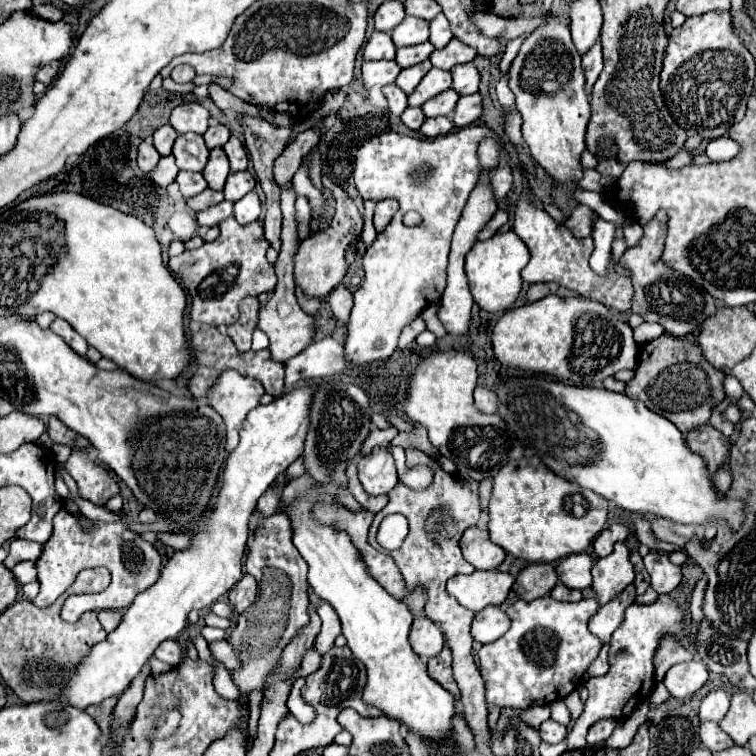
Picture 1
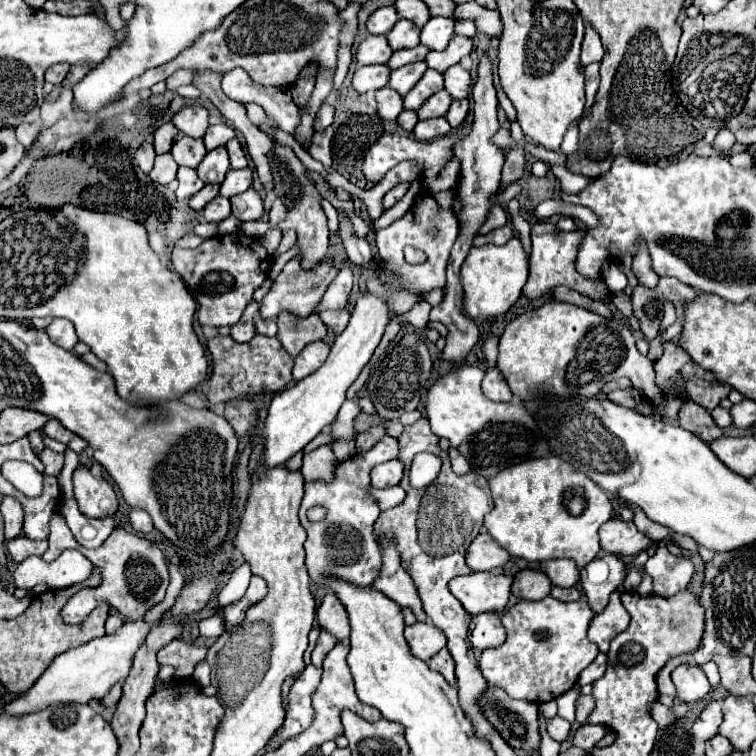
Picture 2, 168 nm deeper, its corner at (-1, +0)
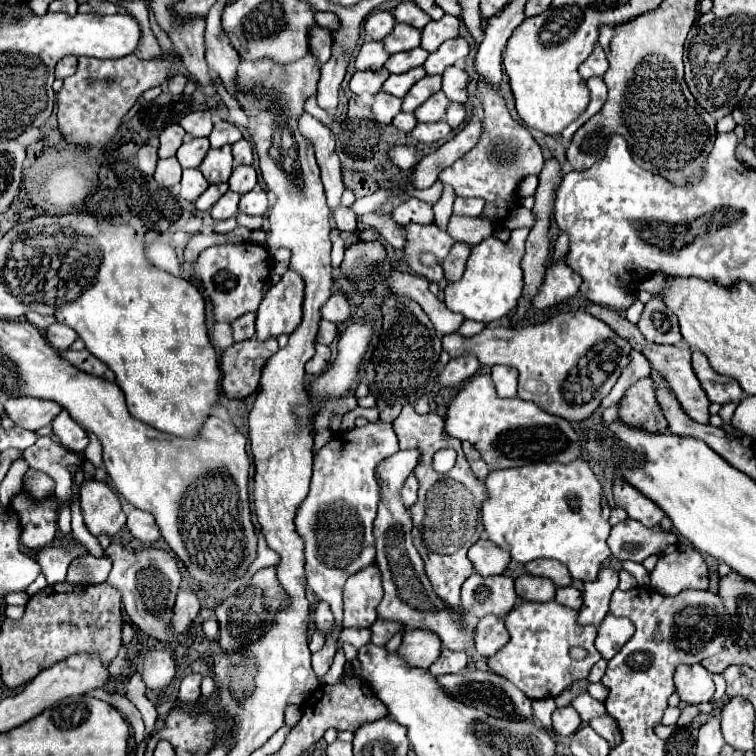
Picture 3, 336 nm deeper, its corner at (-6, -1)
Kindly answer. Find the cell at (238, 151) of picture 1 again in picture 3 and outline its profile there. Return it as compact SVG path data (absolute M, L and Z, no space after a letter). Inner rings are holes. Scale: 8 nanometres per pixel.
M238 140L232 144L232 156L236 164L252 164L252 144L248 140Z

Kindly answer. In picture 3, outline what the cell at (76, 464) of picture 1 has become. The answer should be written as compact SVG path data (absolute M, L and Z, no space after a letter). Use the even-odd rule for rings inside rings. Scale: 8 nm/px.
M88 480L80 486L80 506L84 524L94 536L114 536L126 524L120 498L104 482Z

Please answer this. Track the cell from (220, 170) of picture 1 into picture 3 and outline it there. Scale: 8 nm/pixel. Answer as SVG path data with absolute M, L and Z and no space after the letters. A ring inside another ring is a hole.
M222 146L220 150L208 150L204 162L200 164L200 172L210 184L228 182L232 168L234 168L234 160L230 146Z

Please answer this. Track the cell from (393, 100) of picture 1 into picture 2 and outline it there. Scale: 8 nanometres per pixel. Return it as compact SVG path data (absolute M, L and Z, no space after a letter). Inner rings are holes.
M389 85L375 91L375 99L377 99L377 111L383 119L397 119L397 115L403 111L403 97Z

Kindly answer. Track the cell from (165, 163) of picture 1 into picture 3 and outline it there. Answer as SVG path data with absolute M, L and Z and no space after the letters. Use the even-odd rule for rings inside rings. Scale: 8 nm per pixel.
M166 158L166 160L158 160L154 180L164 188L172 188L180 182L180 174L182 174L182 168L180 168L178 160L176 158Z

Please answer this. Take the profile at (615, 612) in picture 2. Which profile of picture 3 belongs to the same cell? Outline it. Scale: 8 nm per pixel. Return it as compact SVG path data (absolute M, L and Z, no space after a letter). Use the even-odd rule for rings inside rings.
M608 614L604 622L598 626L598 638L596 638L596 648L602 654L604 660L610 660L620 652L620 648L630 640L634 632L634 624L628 618L616 618Z

